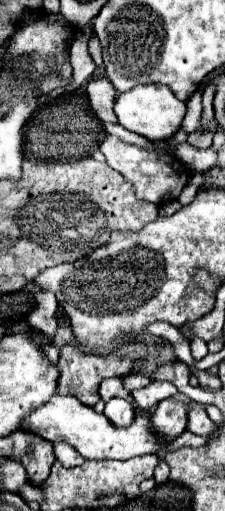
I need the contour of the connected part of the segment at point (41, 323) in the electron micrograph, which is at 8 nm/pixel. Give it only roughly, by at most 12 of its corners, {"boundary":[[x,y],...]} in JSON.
{"boundary":[[32,286],[36,304],[28,324],[54,336],[58,300],[52,292]]}

